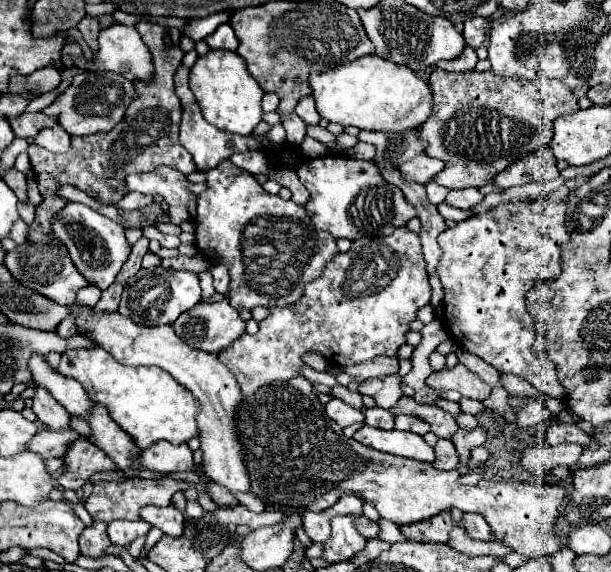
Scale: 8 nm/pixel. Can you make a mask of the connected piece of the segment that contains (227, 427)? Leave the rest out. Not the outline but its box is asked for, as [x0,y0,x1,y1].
[78,310,250,492]

